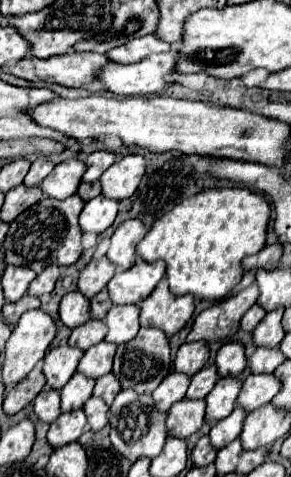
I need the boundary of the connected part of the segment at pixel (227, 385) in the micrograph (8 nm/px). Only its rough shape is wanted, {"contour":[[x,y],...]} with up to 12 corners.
{"contour":[[225,376],[207,394],[207,420],[223,420],[235,408],[239,376]]}

